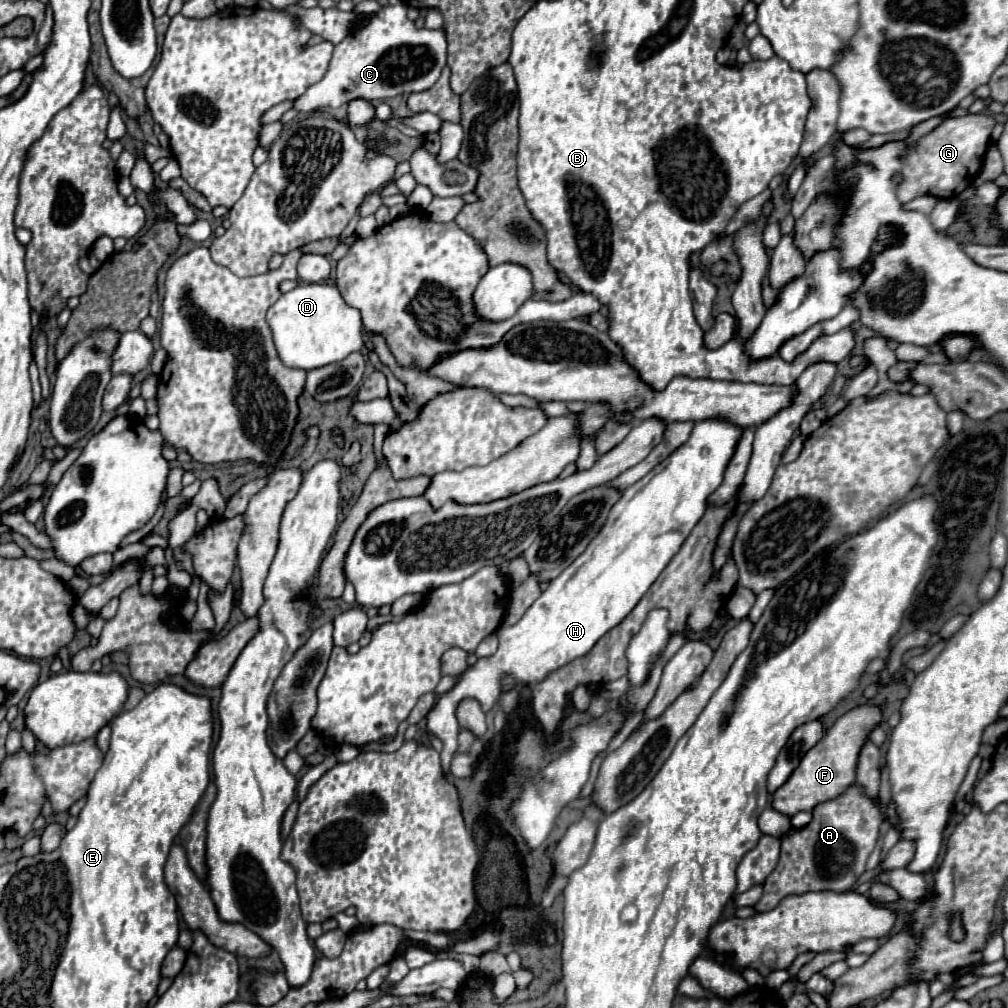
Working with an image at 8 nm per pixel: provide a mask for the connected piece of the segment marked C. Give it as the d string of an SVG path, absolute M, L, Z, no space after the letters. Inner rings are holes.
M404 3L384 5L376 13L372 13L366 19L366 23L356 25L344 41L334 45L334 53L332 53L332 59L330 59L330 65L328 65L324 79L314 83L312 87L308 87L306 93L294 101L294 109L316 111L316 109L322 109L322 107L342 107L348 101L358 99L358 97L364 97L364 99L370 99L370 101L384 101L384 99L398 97L398 95L410 95L410 93L416 93L416 91L426 91L438 81L438 77L440 77L440 73L446 65L446 47L448 47L448 43L446 43L444 29L416 27L414 21L410 21L406 17L406 5Z

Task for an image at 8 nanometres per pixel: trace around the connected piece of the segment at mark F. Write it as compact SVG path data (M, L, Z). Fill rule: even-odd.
M860 705L844 713L836 719L836 723L828 729L828 733L818 741L806 757L800 761L794 775L772 795L772 807L784 815L794 815L800 811L812 811L816 805L836 799L848 787L856 783L856 763L858 753L868 741L868 735L882 721L880 705Z

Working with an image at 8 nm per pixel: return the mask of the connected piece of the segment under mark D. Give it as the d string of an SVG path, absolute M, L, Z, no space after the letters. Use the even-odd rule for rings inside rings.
M300 283L268 309L266 321L280 361L292 369L312 371L316 367L338 363L354 351L366 349L360 311L342 299L336 285Z

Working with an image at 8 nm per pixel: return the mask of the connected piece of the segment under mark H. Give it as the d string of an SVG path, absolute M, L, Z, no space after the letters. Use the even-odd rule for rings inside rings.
M722 417L696 421L684 445L620 493L606 523L588 543L586 551L550 581L548 589L542 591L524 617L516 625L502 625L496 631L500 635L498 651L468 667L454 689L444 693L438 705L426 715L426 731L442 739L441 764L445 772L449 771L452 753L458 749L460 725L454 719L458 701L472 697L488 711L510 683L534 685L550 671L586 655L606 631L616 627L636 607L638 599L642 599L654 579L680 551L694 523L702 519L708 497L720 487L740 439L742 427Z

